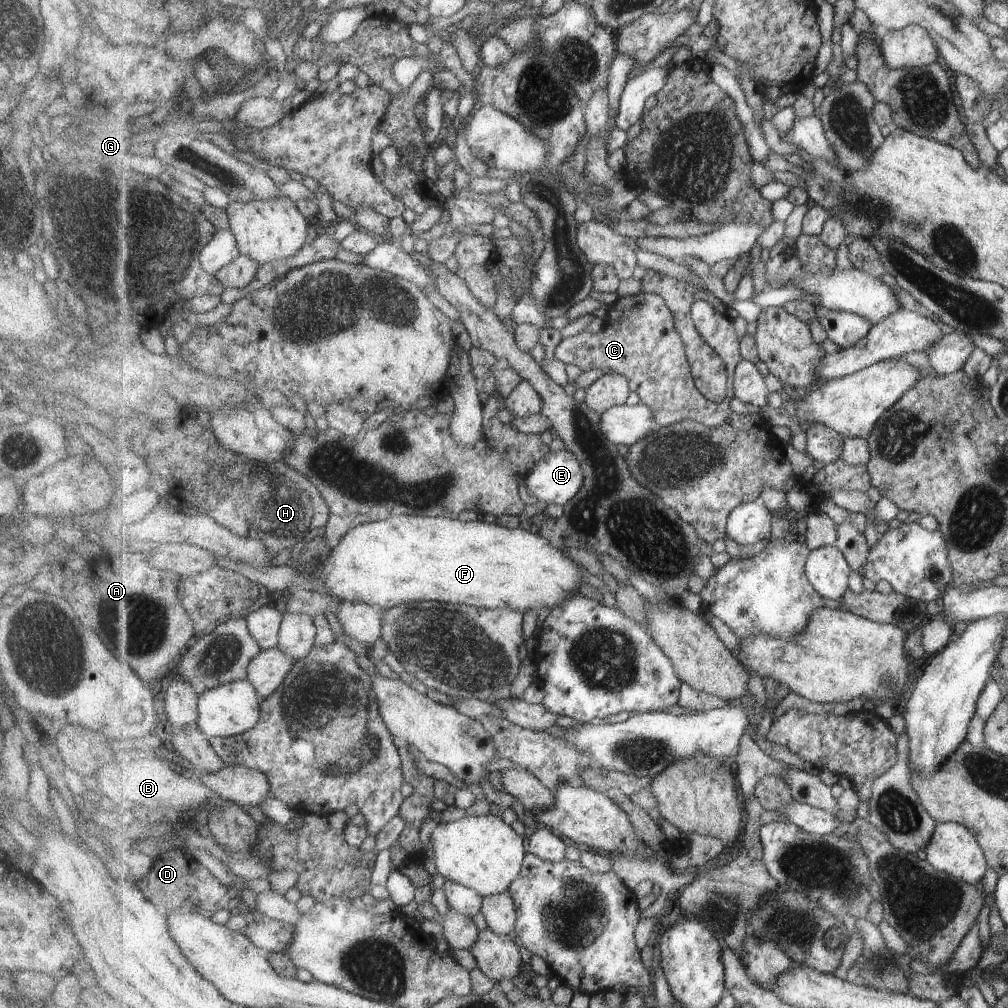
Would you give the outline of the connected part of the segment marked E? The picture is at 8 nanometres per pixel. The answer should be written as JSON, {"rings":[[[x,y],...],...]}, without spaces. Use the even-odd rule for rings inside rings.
{"rings":[[[564,447],[539,460],[524,482],[538,500],[563,506],[582,491],[586,477],[581,461]]]}

